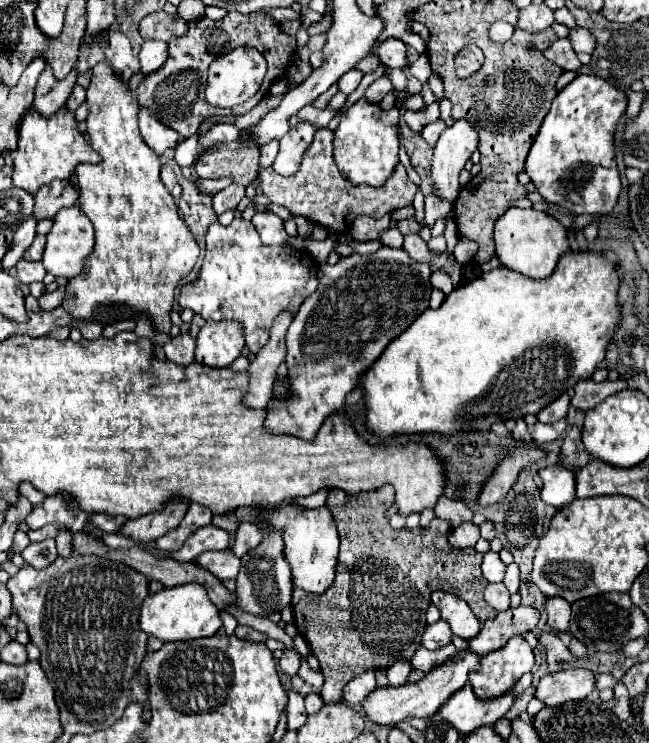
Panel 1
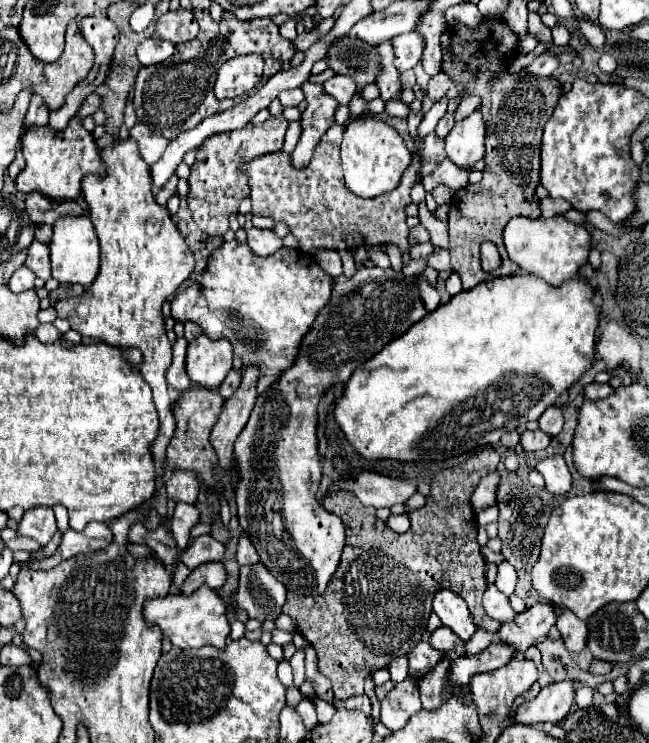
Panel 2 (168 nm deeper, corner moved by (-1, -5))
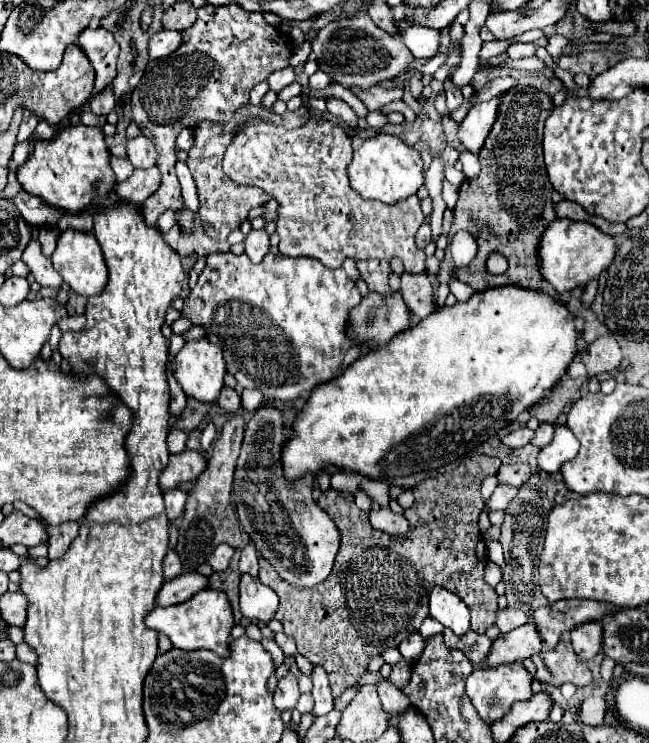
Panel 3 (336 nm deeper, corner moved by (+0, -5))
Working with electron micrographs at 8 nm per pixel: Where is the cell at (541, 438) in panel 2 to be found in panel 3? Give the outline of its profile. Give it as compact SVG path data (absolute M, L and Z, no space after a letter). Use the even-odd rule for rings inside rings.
M521 427L521 429L517 429L517 431L509 433L509 435L505 435L505 437L501 439L501 443L503 443L503 445L507 445L507 447L511 447L511 449L525 447L525 445L531 441L531 437L533 437L533 435L535 435L535 433L533 433L531 429Z

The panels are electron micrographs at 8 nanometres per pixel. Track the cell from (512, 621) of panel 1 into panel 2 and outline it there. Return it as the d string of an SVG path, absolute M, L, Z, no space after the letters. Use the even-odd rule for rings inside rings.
M536 603L526 611L518 613L514 621L502 623L498 641L510 645L516 653L524 653L540 637L546 637L550 627L556 623L556 611L548 603Z

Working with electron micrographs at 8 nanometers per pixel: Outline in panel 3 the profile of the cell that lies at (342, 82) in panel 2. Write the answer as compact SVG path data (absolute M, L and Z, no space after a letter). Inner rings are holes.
M317 71L309 77L311 91L323 91L325 87L329 87L329 83L331 83L331 77L327 77L327 73L323 73L323 71Z

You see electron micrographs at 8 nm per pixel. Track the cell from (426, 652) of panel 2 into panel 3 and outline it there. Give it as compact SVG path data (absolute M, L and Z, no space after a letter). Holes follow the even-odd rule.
M415 631L415 633L411 633L407 639L403 639L401 643L399 643L399 651L401 651L401 655L413 665L419 657L421 657L421 653L423 653L423 645L425 645L425 639Z

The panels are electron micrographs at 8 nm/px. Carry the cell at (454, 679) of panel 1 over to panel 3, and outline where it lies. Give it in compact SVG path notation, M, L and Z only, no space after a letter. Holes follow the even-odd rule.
M527 621L523 627L513 629L507 635L499 635L495 639L495 645L487 657L489 667L505 665L505 663L515 663L519 659L527 659L535 653L541 653L543 649L543 639L537 631L535 621Z

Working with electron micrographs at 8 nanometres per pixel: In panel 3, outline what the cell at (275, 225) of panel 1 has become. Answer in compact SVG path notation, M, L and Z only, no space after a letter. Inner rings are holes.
M265 229L251 231L245 239L245 255L253 263L261 263L261 259L269 253L269 235Z

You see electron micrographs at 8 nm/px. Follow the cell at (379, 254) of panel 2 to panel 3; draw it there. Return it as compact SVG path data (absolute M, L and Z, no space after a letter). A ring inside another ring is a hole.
M405 273L401 277L401 289L399 289L405 305L409 311L413 311L415 315L415 323L419 323L421 319L425 319L433 309L433 289L431 283L427 279L427 275L409 275Z

